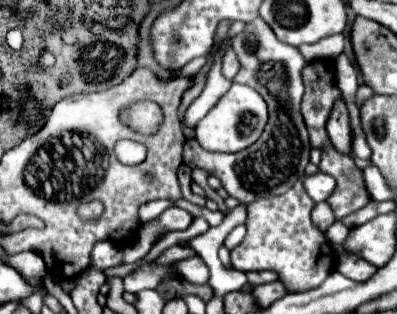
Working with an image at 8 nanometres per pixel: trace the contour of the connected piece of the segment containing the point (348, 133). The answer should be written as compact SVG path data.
M336 100L334 110L332 110L332 116L328 118L326 130L328 130L328 136L330 136L332 146L338 152L352 154L352 126L350 126L348 108L346 108L346 104L342 100Z

